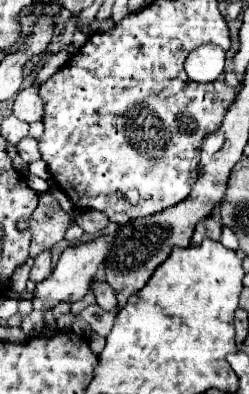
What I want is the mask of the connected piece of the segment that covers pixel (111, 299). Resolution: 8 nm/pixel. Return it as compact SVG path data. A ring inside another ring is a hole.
M92 280L92 292L96 296L96 304L104 310L116 310L116 296L112 292L112 288L108 288L106 282L100 280Z

